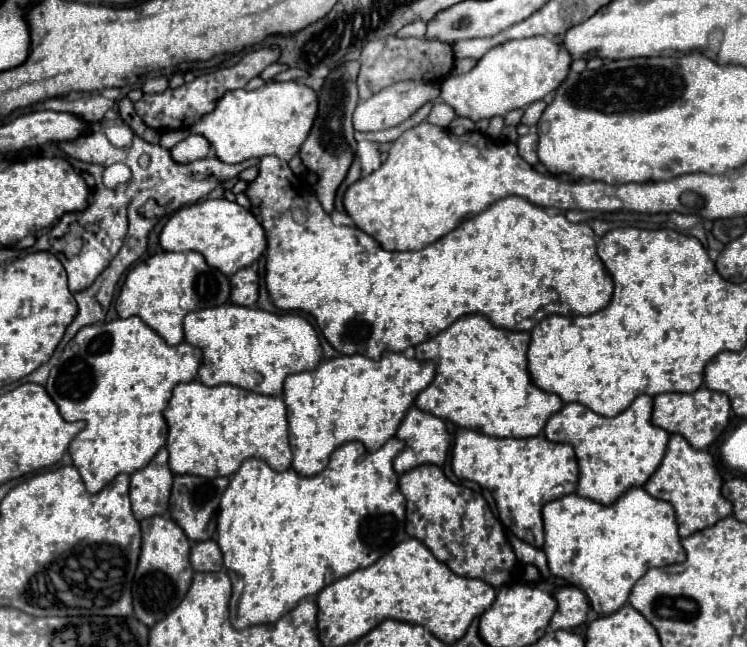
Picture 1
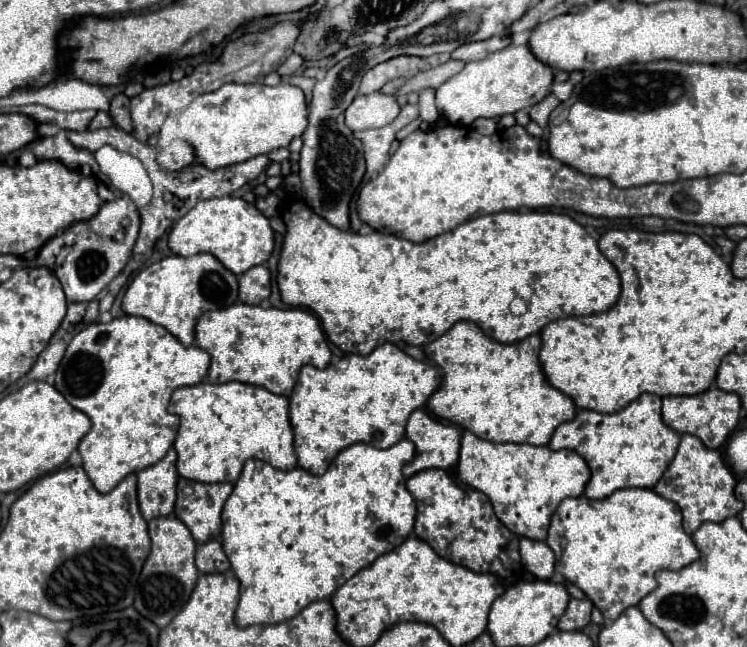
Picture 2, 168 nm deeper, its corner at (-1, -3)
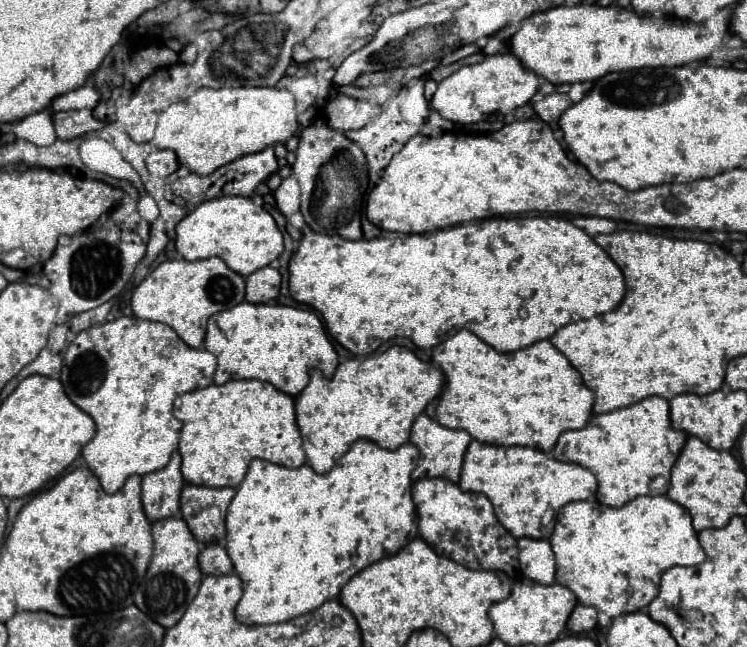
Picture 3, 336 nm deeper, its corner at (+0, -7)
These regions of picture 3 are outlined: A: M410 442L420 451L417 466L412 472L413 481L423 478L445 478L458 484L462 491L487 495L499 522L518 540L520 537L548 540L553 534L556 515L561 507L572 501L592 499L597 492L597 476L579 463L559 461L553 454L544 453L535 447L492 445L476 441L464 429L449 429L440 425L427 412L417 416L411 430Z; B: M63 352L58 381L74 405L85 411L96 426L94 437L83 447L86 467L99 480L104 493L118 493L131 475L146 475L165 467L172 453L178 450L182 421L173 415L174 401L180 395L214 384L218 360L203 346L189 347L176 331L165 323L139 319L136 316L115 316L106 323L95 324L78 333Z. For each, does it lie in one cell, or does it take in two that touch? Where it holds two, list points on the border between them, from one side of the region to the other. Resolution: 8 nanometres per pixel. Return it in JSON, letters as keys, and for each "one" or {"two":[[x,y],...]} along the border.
{"A":{"two":[[473,439],[464,452],[458,483]]},"B":"one"}

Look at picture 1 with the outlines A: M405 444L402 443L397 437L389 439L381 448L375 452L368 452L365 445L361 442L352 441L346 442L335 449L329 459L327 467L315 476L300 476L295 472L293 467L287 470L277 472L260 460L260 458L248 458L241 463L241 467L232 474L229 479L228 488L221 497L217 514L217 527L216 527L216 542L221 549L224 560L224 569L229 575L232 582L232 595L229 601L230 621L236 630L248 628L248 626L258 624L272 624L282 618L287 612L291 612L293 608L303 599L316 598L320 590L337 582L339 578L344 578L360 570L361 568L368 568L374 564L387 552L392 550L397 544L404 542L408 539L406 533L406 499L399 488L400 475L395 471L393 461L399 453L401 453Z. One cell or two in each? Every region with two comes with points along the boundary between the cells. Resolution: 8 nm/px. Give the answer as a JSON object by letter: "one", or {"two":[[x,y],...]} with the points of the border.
{"A":"one"}

